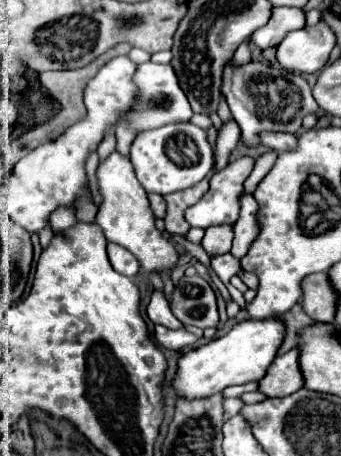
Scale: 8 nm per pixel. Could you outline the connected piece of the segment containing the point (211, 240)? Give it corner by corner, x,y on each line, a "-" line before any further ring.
216,225
216,227
208,227
202,239
202,247
210,257
216,255
224,255
230,251
232,247
232,227
230,225

